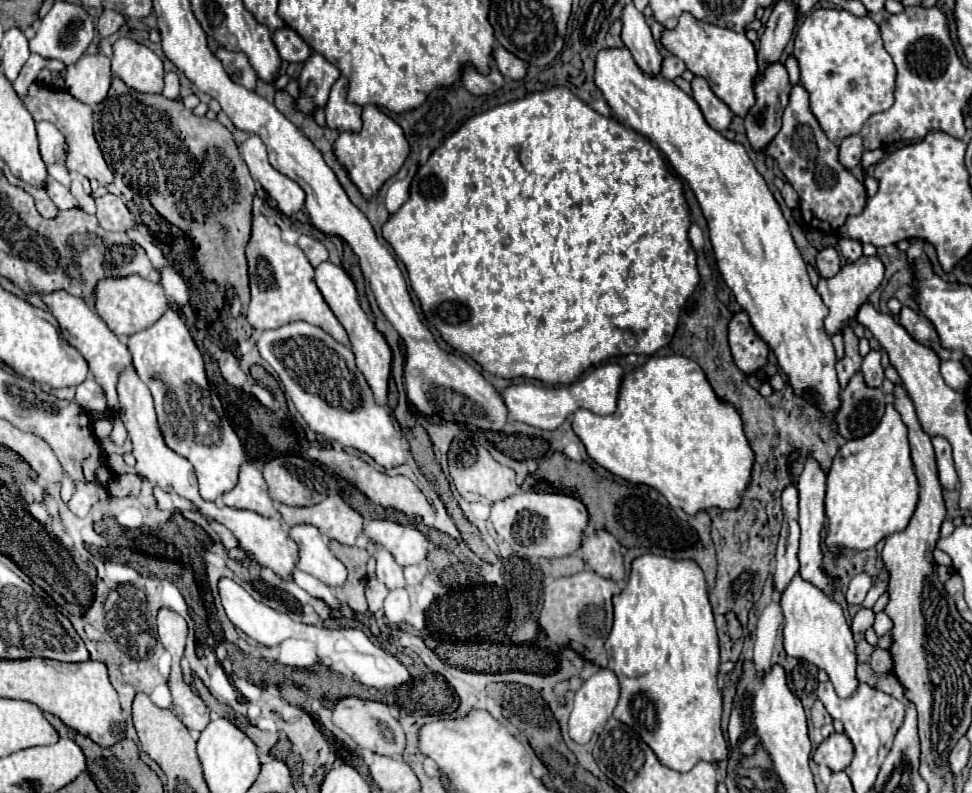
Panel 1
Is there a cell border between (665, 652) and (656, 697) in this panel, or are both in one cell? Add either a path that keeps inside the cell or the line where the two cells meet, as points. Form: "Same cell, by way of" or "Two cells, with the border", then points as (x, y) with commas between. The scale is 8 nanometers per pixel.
Same cell, by way of (661, 669)

